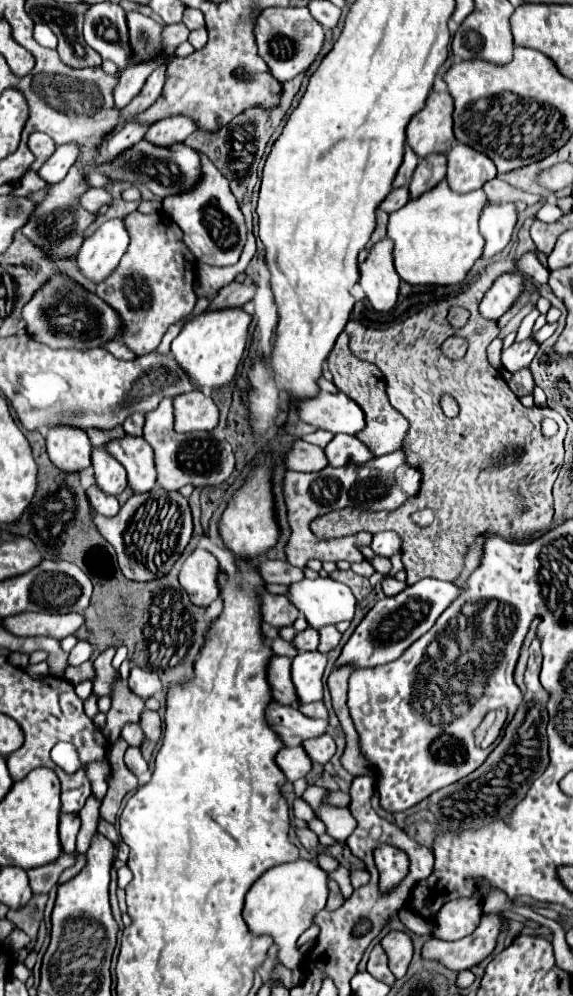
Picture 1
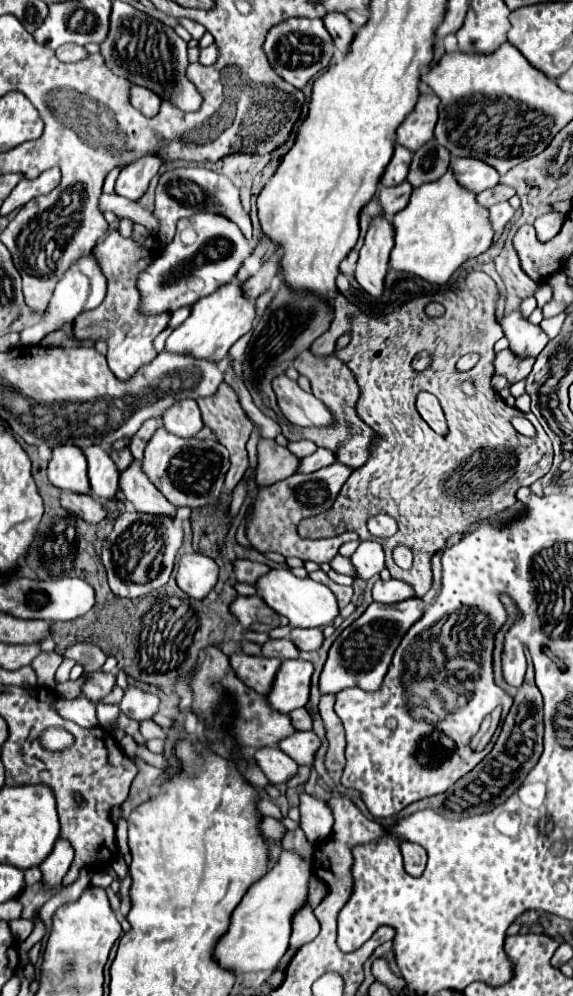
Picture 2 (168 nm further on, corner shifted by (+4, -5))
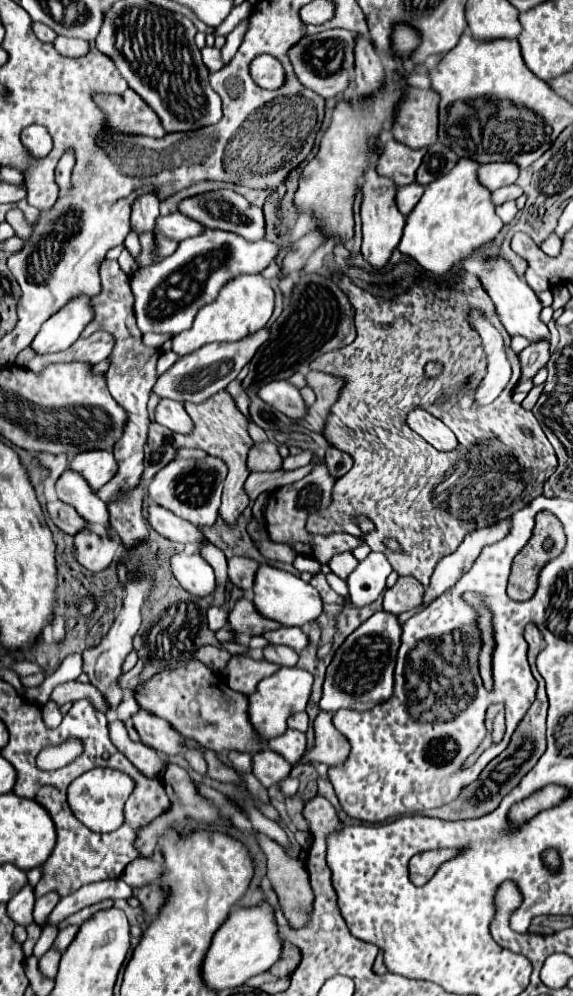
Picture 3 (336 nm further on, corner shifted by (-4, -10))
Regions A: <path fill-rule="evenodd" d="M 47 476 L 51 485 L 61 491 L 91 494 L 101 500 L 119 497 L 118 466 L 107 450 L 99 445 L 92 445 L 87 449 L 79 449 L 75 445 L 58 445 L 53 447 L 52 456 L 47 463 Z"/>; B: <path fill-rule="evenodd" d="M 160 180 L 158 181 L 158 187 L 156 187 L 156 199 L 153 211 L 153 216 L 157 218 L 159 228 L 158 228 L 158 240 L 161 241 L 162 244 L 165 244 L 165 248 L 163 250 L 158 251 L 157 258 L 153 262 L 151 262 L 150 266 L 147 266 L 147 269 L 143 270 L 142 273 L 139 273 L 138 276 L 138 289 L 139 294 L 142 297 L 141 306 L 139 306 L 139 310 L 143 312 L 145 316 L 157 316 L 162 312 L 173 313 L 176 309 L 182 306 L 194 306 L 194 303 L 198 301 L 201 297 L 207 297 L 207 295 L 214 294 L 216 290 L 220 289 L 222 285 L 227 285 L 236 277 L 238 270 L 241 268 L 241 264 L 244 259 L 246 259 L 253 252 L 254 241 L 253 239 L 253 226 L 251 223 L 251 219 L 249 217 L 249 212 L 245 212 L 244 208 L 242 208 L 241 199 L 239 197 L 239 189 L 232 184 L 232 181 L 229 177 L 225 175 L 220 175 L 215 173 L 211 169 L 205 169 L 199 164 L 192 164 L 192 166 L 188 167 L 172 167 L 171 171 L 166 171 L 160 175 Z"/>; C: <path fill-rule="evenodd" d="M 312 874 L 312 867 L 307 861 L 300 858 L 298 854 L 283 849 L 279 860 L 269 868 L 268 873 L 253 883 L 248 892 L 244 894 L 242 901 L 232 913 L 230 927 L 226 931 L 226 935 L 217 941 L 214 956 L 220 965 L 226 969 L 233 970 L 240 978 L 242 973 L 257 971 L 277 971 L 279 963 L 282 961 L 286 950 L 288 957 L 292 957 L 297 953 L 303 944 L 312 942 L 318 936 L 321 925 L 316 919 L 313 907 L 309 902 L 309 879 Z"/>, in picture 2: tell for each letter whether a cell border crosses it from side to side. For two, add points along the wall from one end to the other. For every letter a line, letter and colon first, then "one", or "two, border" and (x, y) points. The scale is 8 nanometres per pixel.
A: two, border (83, 449), (87, 471), (91, 493)
B: two, border (251, 241), (227, 216), (219, 212), (195, 211), (177, 222), (173, 237), (165, 244)
C: two, border (310, 905), (306, 904), (293, 917), (287, 949)

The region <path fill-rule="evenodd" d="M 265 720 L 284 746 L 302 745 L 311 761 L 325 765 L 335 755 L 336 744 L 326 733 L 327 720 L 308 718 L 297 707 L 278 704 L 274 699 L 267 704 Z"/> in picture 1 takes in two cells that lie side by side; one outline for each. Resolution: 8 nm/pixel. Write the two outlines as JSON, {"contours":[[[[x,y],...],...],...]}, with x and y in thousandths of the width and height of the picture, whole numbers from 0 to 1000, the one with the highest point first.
{"contours":[[[[478,702],[466,707],[462,723],[501,750],[524,749],[529,743],[565,738],[574,727],[565,722],[538,721],[518,710],[485,707]]],[[[571,736],[551,741],[529,743],[527,751],[531,751],[543,764],[557,765],[560,768],[574,765],[586,755],[586,747],[579,739],[574,739]]]]}

